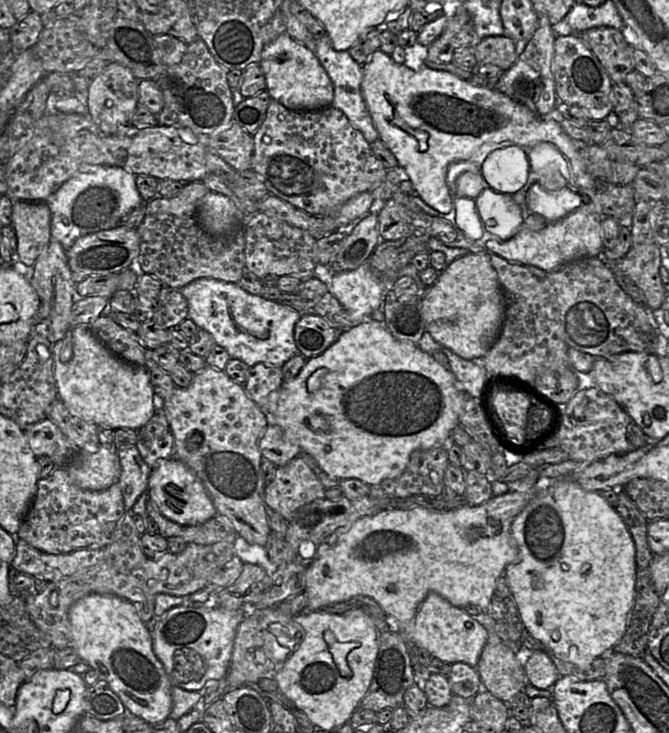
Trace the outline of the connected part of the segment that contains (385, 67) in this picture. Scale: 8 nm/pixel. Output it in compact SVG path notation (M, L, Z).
M381 50L375 51L362 67L362 96L379 133L379 139L396 157L399 167L412 182L414 193L416 192L426 204L441 214L449 214L453 208L457 208L456 203L466 201L464 198L454 198L451 195L446 182L448 166L455 161L469 160L481 167L490 153L508 146L517 146L526 152L539 143L552 144L565 156L569 164L569 188L581 196L587 196L590 189L596 188L596 179L587 172L580 156L580 149L561 128L556 108L555 116L539 117L527 106L498 90L474 86L470 81L447 71L427 67L421 71L413 71L404 64L397 64L391 55Z

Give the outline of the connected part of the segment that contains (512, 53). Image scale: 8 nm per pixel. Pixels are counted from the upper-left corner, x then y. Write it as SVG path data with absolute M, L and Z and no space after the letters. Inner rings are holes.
M508 35L477 39L474 48L478 63L495 65L503 71L509 70L517 60L516 43Z

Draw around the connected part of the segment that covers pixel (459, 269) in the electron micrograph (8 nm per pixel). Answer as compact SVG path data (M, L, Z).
M469 253L453 261L438 275L436 281L421 292L421 315L424 330L439 344L449 348L461 358L483 358L495 343L505 318L506 302L496 270L489 253Z

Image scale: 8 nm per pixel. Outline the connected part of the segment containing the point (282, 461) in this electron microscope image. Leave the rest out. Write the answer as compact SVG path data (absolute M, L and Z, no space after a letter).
M275 423L267 426L260 439L259 448L262 456L277 467L287 464L302 451L289 440L282 427Z

